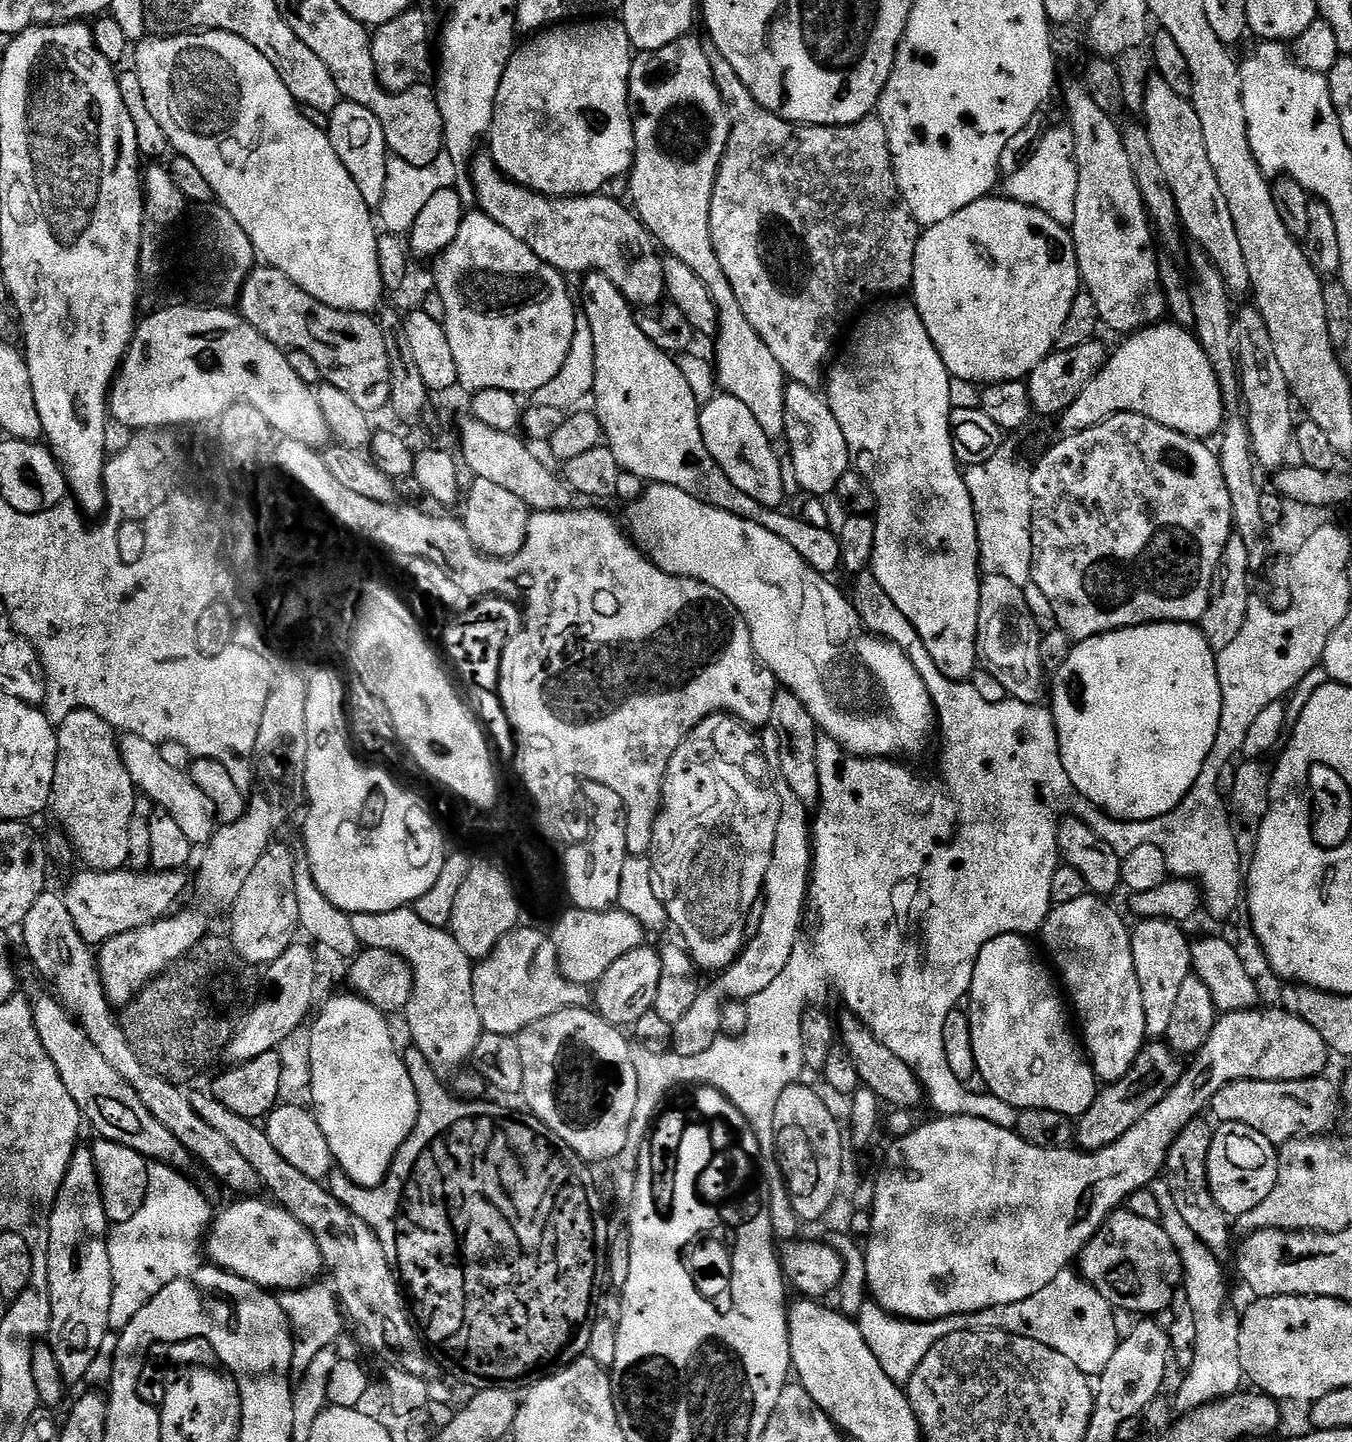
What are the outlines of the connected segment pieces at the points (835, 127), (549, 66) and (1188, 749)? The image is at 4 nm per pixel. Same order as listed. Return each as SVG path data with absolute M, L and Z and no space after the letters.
M712 46L707 49L707 54L710 58L710 70L714 70L714 82L718 86L718 94L722 94L722 102L728 108L728 117L732 123L728 149L724 151L724 161L720 163L720 173L716 176L714 194L710 202L710 238L714 242L718 262L722 262L722 271L726 274L726 278L730 278L734 294L738 294L738 306L742 306L742 314L746 314L750 326L758 330L758 338L766 342L770 354L778 358L778 366L782 366L785 377L791 383L819 389L825 383L826 365L833 355L832 347L835 346L840 331L844 327L847 329L853 317L869 302L877 298L896 298L911 289L914 278L914 250L920 241L921 225L916 223L912 211L900 197L892 165L890 142L886 138L886 126L882 126L882 122L875 115L867 116L865 120L853 124L792 124L788 120L783 120L778 114L766 110L756 101L754 94L746 90L742 78L734 74L734 66L730 66L726 58L722 58L719 50Z
M580 22L575 26L560 26L555 30L533 35L529 39L532 40L529 44L521 43L513 51L512 58L502 74L502 82L498 86L498 98L494 102L494 118L490 129L490 141L492 140L490 155L492 161L500 167L500 171L509 180L529 188L531 192L538 192L542 196L590 196L607 189L604 187L611 180L618 179L623 172L624 175L631 173L636 139L632 133L632 110L628 107L628 79L632 69L634 49L626 34L626 26L622 22L600 23L604 22Z
M1191 623L1140 624L1137 628L1120 628L1116 632L1104 632L1089 640L1079 641L1073 647L1070 658L1062 662L1062 666L1050 680L1050 716L1056 722L1062 766L1066 766L1066 774L1070 774L1070 782L1075 786L1076 793L1115 820L1153 820L1176 809L1184 801L1194 782L1198 782L1198 774L1202 774L1202 766L1218 734L1218 722L1222 718L1222 686L1218 682L1216 657L1217 653L1212 651L1199 627Z

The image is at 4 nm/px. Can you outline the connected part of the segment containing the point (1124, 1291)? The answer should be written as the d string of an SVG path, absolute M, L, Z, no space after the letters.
M1117 1210L1111 1212L1106 1218L1106 1222L1094 1234L1094 1238L1090 1238L1090 1242L1086 1242L1086 1246L1080 1251L1078 1257L1078 1271L1084 1277L1086 1282L1090 1282L1090 1286L1094 1286L1094 1290L1098 1290L1098 1294L1102 1294L1102 1298L1106 1298L1106 1302L1112 1304L1113 1309L1124 1312L1144 1312L1140 1314L1156 1314L1152 1312L1167 1313L1171 1306L1172 1296L1181 1287L1184 1279L1184 1267L1178 1258L1178 1250L1174 1250L1174 1242L1170 1242L1170 1234L1166 1234L1163 1223L1155 1224L1154 1222L1146 1222L1146 1218L1138 1218L1138 1214L1127 1210Z

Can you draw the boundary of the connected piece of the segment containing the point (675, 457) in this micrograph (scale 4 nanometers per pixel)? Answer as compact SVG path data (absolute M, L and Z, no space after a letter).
M590 272L583 277L583 280L584 304L582 300L582 310L590 322L590 334L594 334L594 370L596 371L596 381L592 387L592 396L594 397L594 401L596 400L594 411L596 415L600 417L600 424L604 428L606 446L614 454L614 458L618 458L621 469L630 474L638 474L638 478L642 478L644 481L651 482L652 484L674 486L678 490L682 490L686 494L698 498L704 504L714 506L718 510L726 510L730 514L734 514L743 520L754 522L758 526L770 530L770 534L778 534L778 538L782 538L782 542L790 542L790 546L794 546L794 550L798 550L798 554L815 572L832 574L835 568L839 569L841 567L840 537L831 527L819 528L810 522L806 522L799 515L787 516L784 510L780 508L767 508L766 506L762 506L762 502L754 502L754 498L750 498L750 494L745 494L742 490L738 490L738 486L734 486L734 482L730 482L730 478L722 470L722 466L719 462L712 457L710 450L706 446L706 442L702 438L702 430L700 429L700 410L702 406L694 398L694 390L690 390L690 382L686 382L686 378L682 374L679 363L677 363L669 353L664 352L658 346L654 346L654 342L650 342L650 338L646 338L646 334L642 334L642 326L638 326L633 305L628 303L628 299L622 294L622 290L618 290L618 286L614 286L614 282L610 282L610 278L606 278L600 272Z

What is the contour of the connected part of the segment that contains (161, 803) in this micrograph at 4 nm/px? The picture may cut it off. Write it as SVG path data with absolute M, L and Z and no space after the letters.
M138 734L121 735L119 741L120 756L124 760L126 770L130 770L130 778L136 783L137 789L147 796L159 811L168 812L194 846L207 844L218 827L216 811L214 806L210 806L210 798L206 798L206 794L202 794L202 790L194 786L191 775L182 770L173 770L162 759L159 747L146 742L146 738L138 738Z

